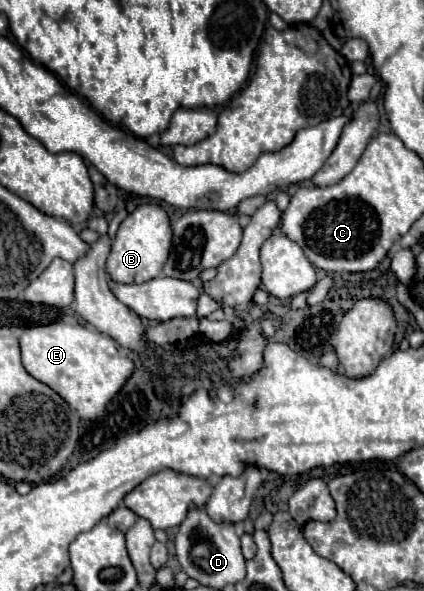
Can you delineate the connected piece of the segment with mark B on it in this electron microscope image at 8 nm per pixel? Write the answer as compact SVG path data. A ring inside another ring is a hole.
M143 204L133 214L129 214L115 236L111 254L107 258L107 274L117 284L143 284L161 274L163 264L167 262L171 246L171 226L165 210L159 206Z

